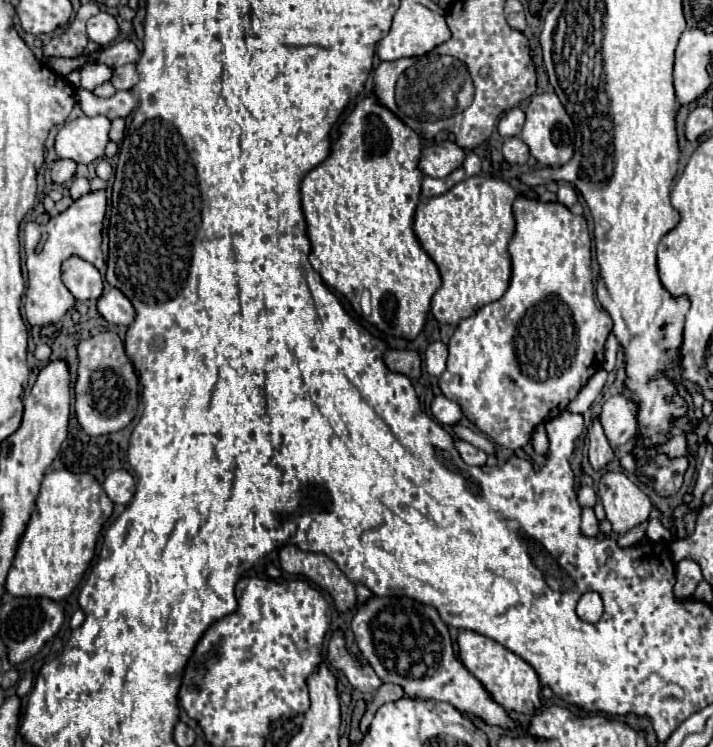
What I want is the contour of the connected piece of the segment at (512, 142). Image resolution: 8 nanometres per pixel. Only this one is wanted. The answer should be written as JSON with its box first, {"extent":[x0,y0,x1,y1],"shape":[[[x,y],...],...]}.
{"extent":[502,138,530,164],"shape":[[[506,138],[502,146],[502,154],[504,154],[504,160],[510,164],[526,164],[530,156],[528,146],[520,138]]]}

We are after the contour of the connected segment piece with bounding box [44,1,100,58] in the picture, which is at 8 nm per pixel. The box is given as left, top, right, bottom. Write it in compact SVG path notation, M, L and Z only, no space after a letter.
M92 1L81 6L76 13L76 20L64 34L52 38L48 46L44 46L44 58L76 58L84 52L88 42L86 36L86 20L100 12L96 3Z

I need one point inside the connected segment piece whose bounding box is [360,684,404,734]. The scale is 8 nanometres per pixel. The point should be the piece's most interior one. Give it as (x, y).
(387, 692)

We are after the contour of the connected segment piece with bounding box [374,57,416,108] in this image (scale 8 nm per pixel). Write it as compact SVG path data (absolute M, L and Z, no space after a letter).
M402 58L393 62L380 62L380 66L376 68L374 90L376 90L376 96L380 98L380 102L384 106L390 108L390 104L396 102L394 98L397 80L408 67L415 63L415 58Z

